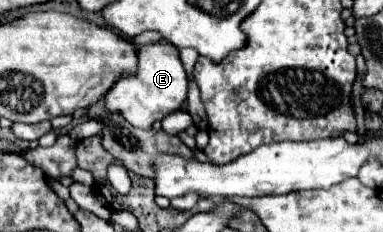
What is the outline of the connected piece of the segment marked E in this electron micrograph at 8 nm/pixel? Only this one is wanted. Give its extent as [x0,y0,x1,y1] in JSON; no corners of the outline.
[106,44,188,130]

